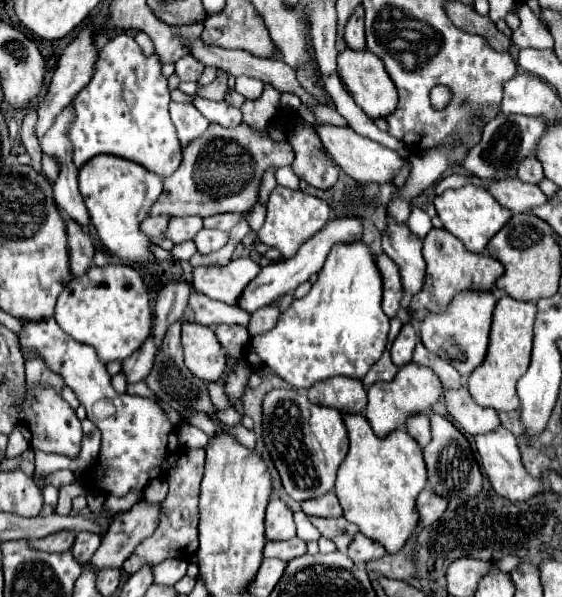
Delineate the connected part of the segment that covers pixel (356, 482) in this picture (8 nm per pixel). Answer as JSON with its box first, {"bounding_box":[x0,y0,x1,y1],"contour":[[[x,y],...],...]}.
{"bounding_box":[334,413,426,553],"contour":[[[346,413],[342,419],[348,429],[350,449],[340,463],[334,491],[344,509],[344,517],[358,525],[366,537],[382,543],[388,553],[394,553],[418,525],[414,501],[426,487],[426,467],[420,445],[404,429],[396,429],[380,439],[362,413]]]}

